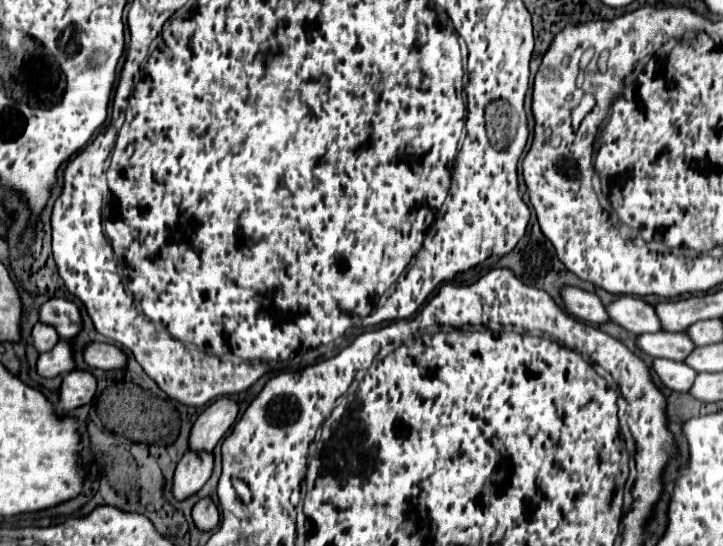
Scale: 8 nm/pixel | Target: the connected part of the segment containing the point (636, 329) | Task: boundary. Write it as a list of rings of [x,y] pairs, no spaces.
[[[620,295],[606,305],[608,319],[634,335],[656,333],[660,331],[660,321],[654,313],[654,307],[632,295]]]

